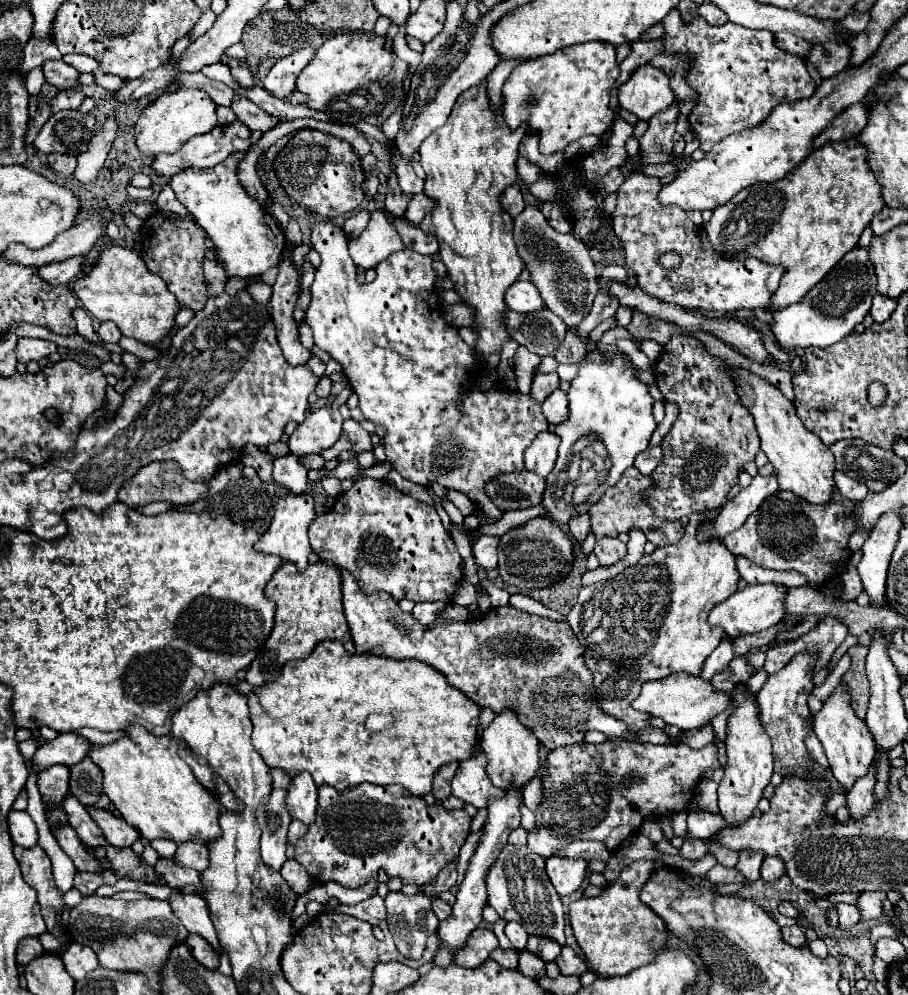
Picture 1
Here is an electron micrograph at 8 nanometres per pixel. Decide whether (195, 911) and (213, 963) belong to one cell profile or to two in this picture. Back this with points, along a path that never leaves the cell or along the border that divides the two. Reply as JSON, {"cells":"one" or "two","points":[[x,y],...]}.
{"cells":"two","points":[[190,934],[196,933],[197,935],[201,935],[201,937],[204,937],[215,948],[215,951],[219,951]]}

